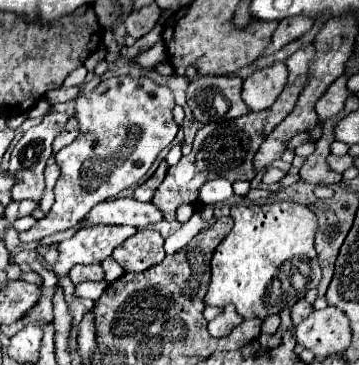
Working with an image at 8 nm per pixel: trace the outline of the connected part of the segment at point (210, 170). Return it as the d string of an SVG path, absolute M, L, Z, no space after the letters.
M314 43L302 45L292 57L288 57L288 61L286 61L288 71L290 71L288 83L286 83L282 95L274 101L272 107L268 107L264 111L252 111L252 113L242 115L238 119L208 123L196 133L196 139L194 139L190 155L184 155L174 167L168 169L162 185L154 193L152 201L162 209L164 219L168 219L168 221L176 219L176 209L182 203L196 203L198 191L208 179L224 177L230 183L234 183L238 179L246 179L246 181L254 179L256 171L252 167L252 159L254 159L260 143L294 109L294 103L298 101L298 95L302 93L302 87L306 87L306 79L308 79L306 71L310 69L310 59L314 59Z

